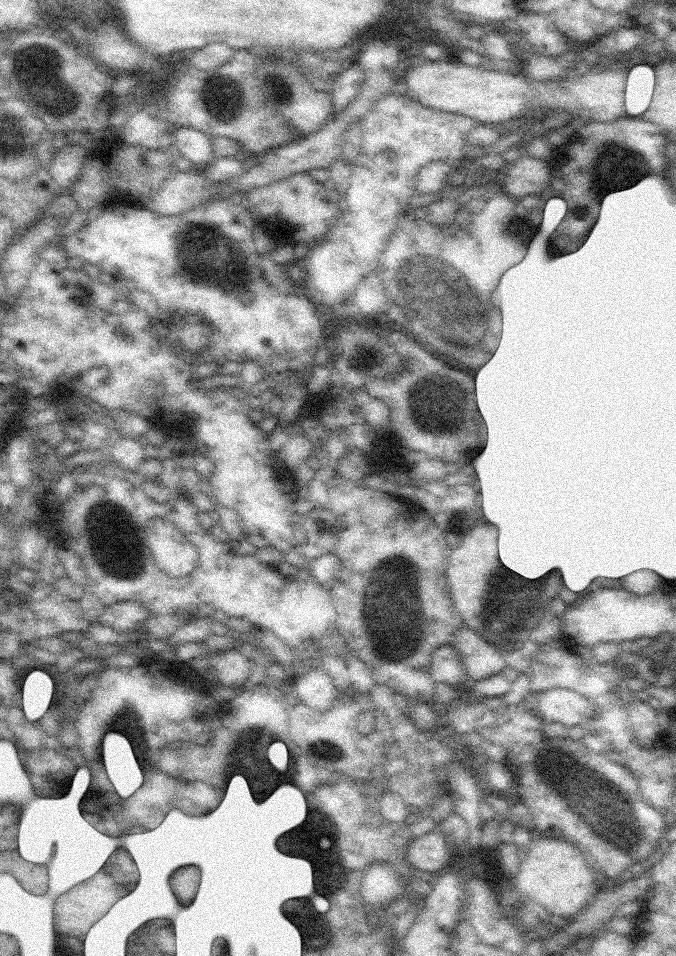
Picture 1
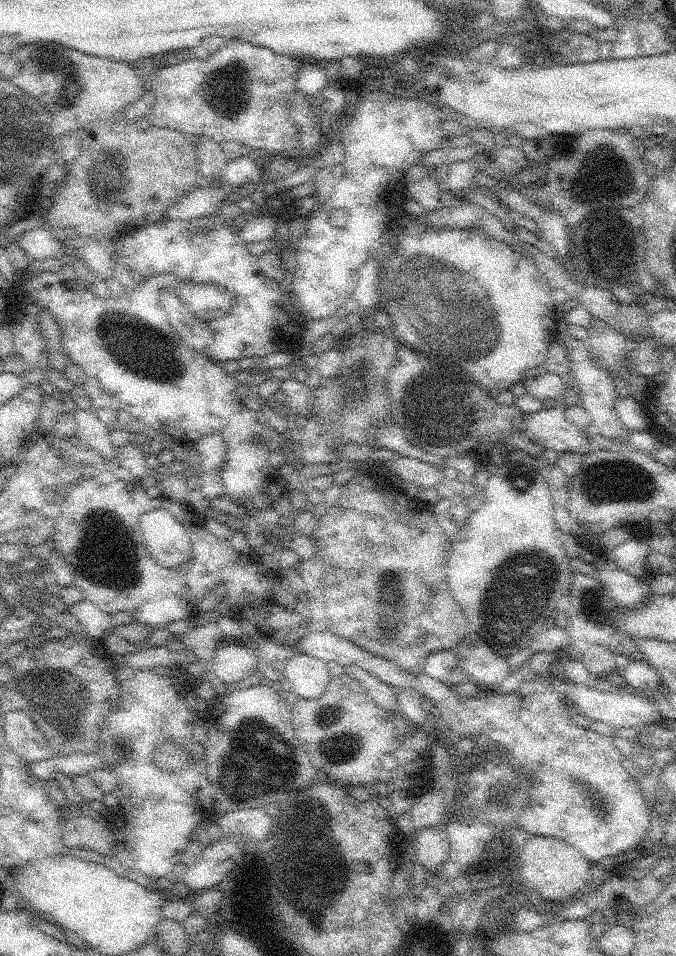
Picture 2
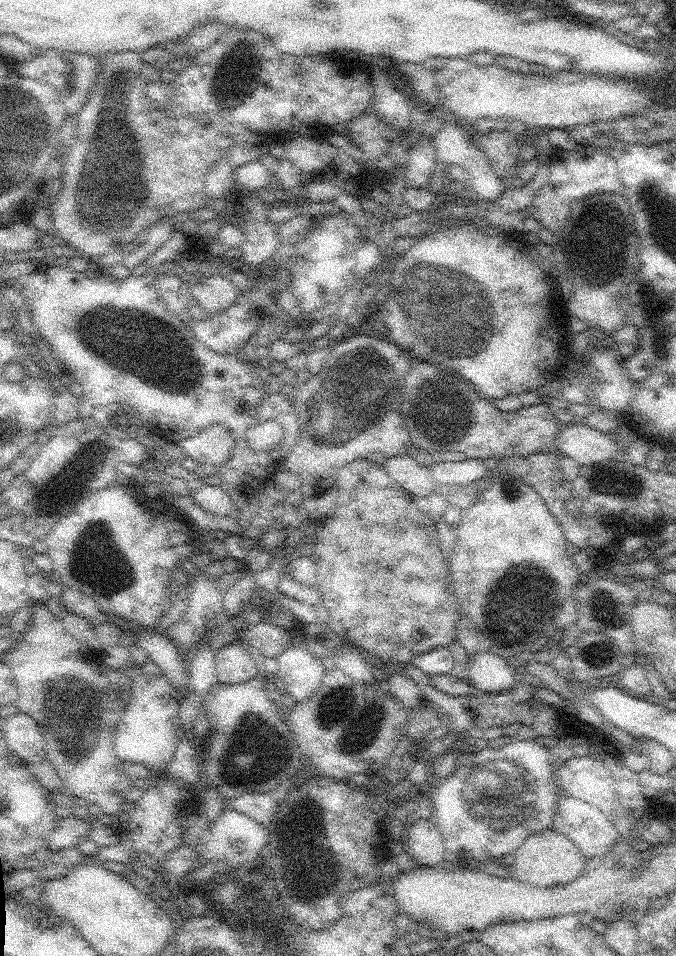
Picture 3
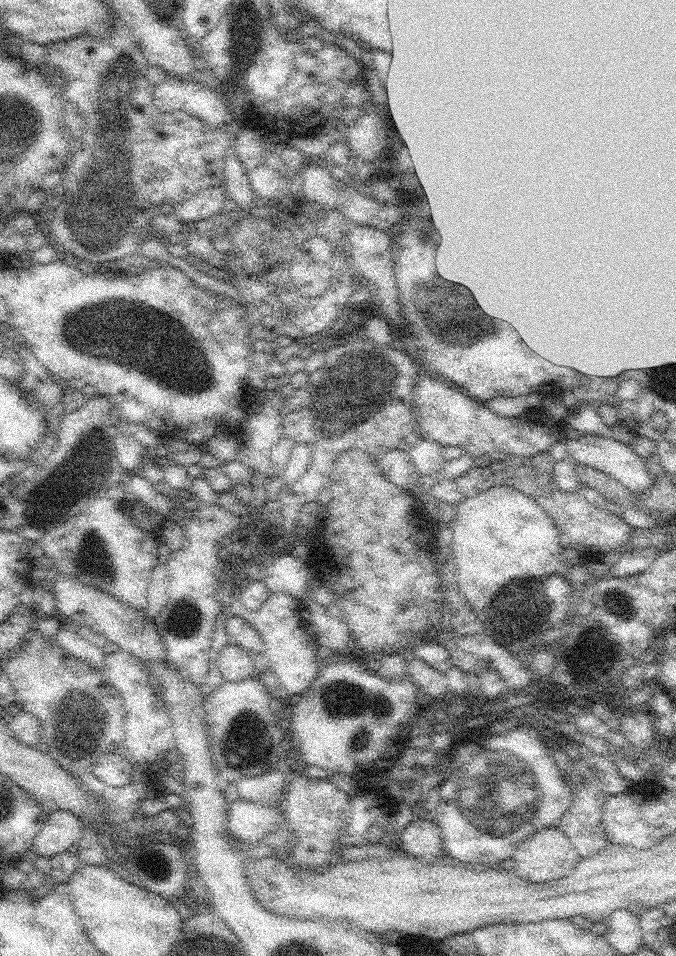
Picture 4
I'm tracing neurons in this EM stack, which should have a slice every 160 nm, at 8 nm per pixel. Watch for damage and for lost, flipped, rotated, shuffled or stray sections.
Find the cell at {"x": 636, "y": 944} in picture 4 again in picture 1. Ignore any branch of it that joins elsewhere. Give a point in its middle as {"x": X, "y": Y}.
{"x": 610, "y": 949}

